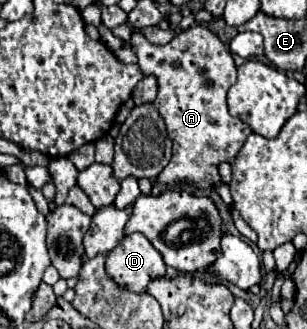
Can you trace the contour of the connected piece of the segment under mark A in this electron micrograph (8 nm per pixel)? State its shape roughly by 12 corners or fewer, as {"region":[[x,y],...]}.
{"region":[[203,25],[167,45],[139,33],[141,71],[173,157],[157,179],[219,181],[251,133],[227,111],[237,73]]}

